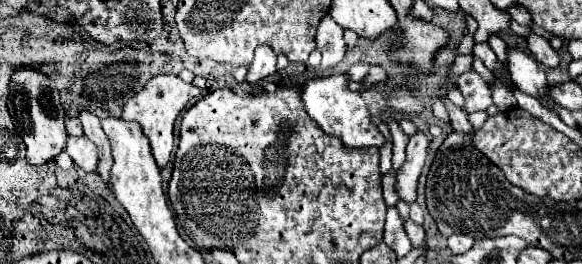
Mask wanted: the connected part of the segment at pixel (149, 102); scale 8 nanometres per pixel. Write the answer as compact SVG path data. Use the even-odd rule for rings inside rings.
M155 75L151 77L145 87L135 93L123 107L123 119L127 121L137 121L141 125L141 129L145 131L145 135L151 141L151 149L153 155L157 159L159 167L165 167L171 151L173 151L173 123L177 119L177 115L181 111L185 111L189 105L193 105L199 99L199 89L193 87L191 83L181 81L177 75Z

